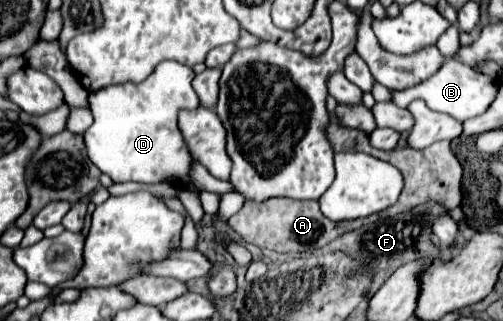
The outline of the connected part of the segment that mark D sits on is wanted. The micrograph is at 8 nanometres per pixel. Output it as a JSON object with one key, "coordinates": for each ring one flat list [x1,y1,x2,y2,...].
{"coordinates":[[162,61,148,79,138,85,114,85,90,93,94,123,84,133,88,159,114,183,180,183,196,191,188,181,190,153,176,125,182,107,198,107,198,95,192,89,194,71,182,63]]}

